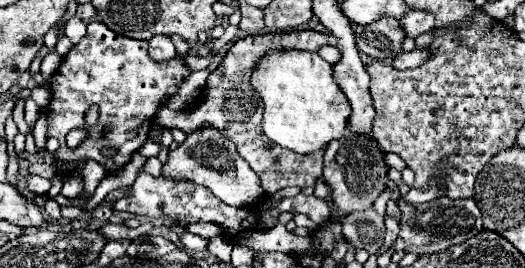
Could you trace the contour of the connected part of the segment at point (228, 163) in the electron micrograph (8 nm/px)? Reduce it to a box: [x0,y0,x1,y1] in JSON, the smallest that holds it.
[162,124,264,206]

